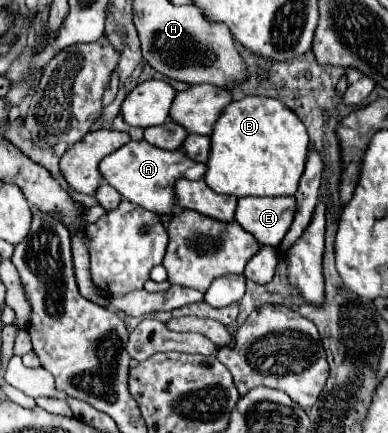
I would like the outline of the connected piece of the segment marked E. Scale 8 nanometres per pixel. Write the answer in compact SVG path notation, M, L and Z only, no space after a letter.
M241 197L235 221L255 235L261 245L279 247L297 211L293 197Z

